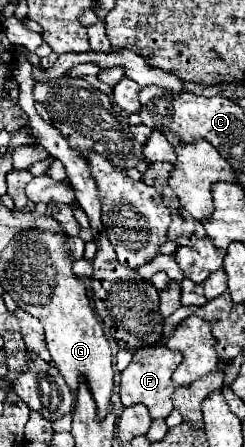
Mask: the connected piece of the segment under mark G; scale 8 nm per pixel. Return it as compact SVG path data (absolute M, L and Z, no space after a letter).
M47 235L47 239L43 239L43 247L47 247L47 255L51 255L51 271L55 271L55 275L51 275L51 283L55 283L55 287L51 287L51 295L47 295L47 307L31 307L31 315L41 321L51 359L59 369L61 377L67 381L69 389L77 393L79 377L85 377L95 397L97 411L101 417L105 417L107 405L111 401L111 391L113 391L111 347L99 319L91 309L91 301L87 297L87 289L83 281L75 277L71 271L73 261L65 241L67 241L65 235Z

